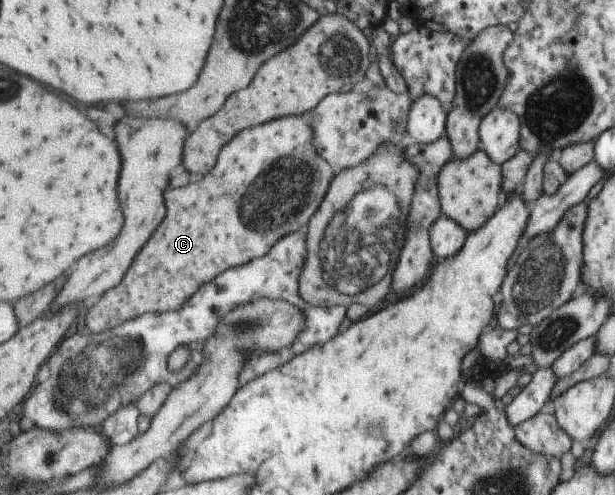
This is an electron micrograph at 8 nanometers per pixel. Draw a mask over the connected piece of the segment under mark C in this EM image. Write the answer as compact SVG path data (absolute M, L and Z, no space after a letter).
M308 115L282 117L262 126L244 129L223 148L216 168L208 176L196 184L168 190L168 216L164 218L164 224L160 224L160 228L154 232L148 248L136 256L132 272L128 272L122 283L106 291L90 308L86 316L88 328L103 333L146 313L179 311L202 284L212 282L228 268L239 267L266 256L280 239L306 229L311 218L319 211L336 175L333 166L315 147L314 136Z

